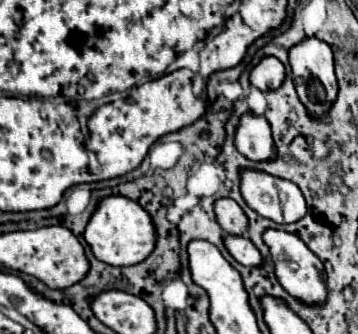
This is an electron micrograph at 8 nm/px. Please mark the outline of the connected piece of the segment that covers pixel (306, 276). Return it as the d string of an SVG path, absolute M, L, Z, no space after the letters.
M267 229L263 235L263 241L269 245L269 251L275 263L275 273L283 289L297 301L303 301L303 305L325 305L327 275L319 257L315 257L315 253L311 253L309 247L297 235L281 231L281 229Z

